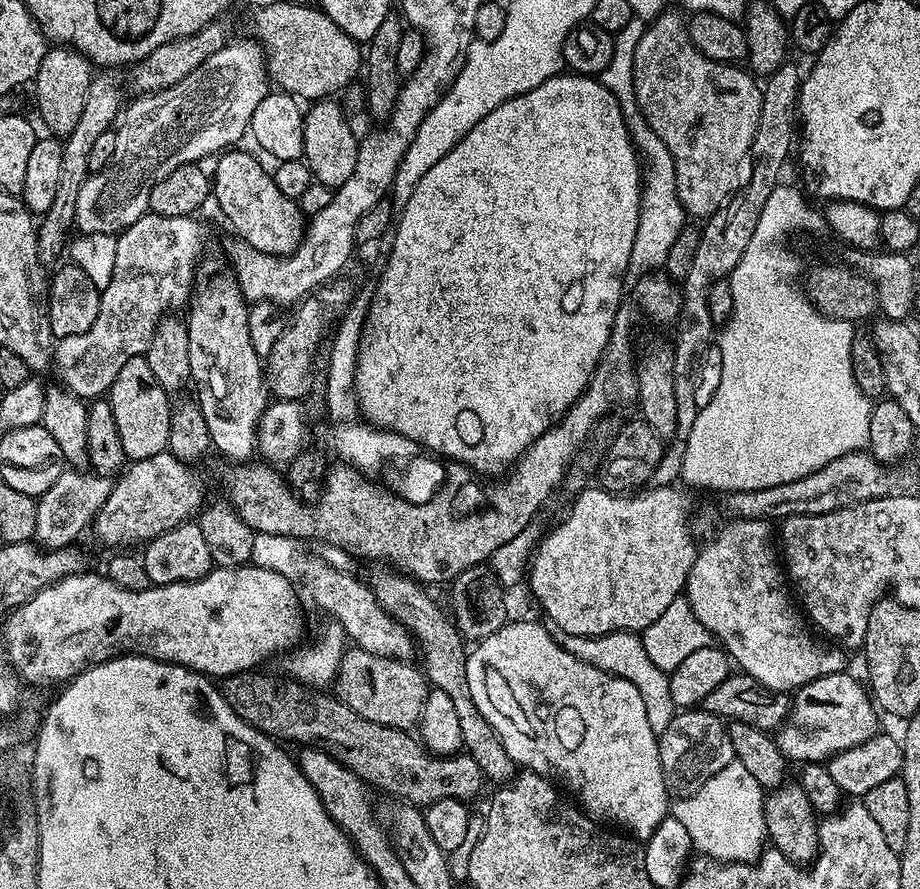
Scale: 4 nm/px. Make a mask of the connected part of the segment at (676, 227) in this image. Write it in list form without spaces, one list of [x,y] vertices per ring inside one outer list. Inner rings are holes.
[[[613,63],[600,75],[600,81],[614,94],[622,110],[627,132],[642,159],[642,187],[640,190],[640,213],[638,230],[634,234],[634,250],[630,250],[629,269],[636,274],[652,274],[663,269],[667,254],[672,249],[679,232],[686,227],[686,213],[678,198],[678,174],[674,170],[674,158],[662,138],[655,134],[646,122],[645,115],[636,104],[633,70],[629,63]]]

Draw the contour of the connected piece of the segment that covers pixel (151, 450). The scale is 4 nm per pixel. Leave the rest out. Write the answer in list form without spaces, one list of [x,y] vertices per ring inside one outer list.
[[[135,356],[118,370],[112,389],[106,393],[108,405],[114,414],[114,426],[118,426],[118,438],[122,438],[122,450],[129,461],[154,458],[154,454],[165,451],[170,438],[173,401],[150,370],[144,356]]]

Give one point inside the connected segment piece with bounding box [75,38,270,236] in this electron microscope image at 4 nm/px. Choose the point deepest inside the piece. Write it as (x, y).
(209, 111)

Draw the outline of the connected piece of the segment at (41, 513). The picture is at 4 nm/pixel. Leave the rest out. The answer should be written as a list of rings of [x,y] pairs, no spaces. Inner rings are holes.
[[[91,470],[62,471],[58,474],[57,481],[37,499],[38,522],[35,539],[48,550],[75,545],[76,539],[91,525],[102,502],[106,502],[112,485],[113,481],[109,477],[97,476]]]

